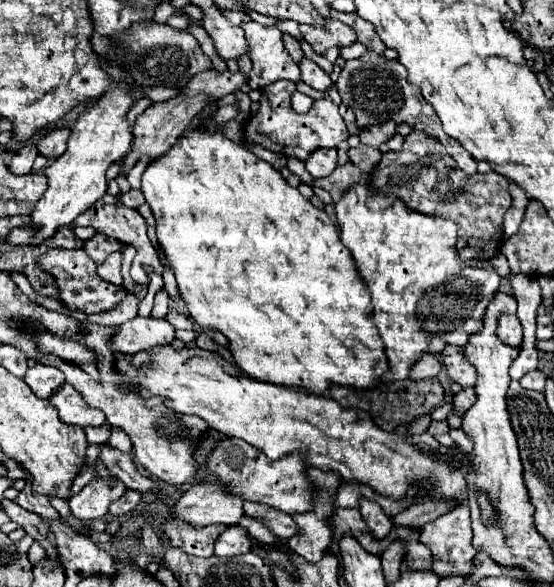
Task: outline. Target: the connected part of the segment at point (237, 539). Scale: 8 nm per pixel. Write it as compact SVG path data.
M232 526L232 528L226 528L226 532L218 538L214 554L222 556L222 558L232 558L238 554L246 554L250 550L252 550L252 546L250 546L248 530L240 528L240 526Z

